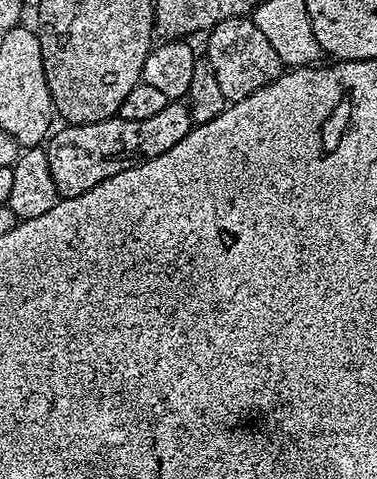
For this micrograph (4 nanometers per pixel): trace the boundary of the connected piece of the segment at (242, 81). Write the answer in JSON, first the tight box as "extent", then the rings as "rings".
{"extent":[204,17,284,103],"rings":[[[233,17],[222,21],[209,30],[207,37],[210,38],[206,41],[204,57],[212,63],[212,71],[216,71],[216,83],[220,83],[220,91],[227,103],[252,95],[252,91],[272,83],[284,71],[280,55],[253,20]]]}

